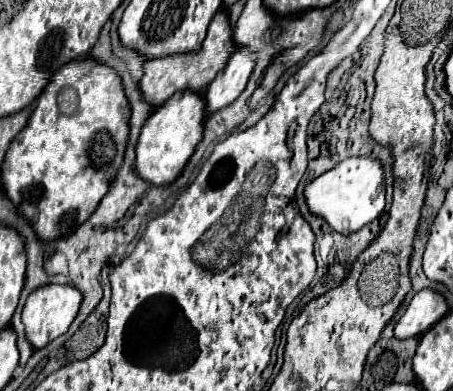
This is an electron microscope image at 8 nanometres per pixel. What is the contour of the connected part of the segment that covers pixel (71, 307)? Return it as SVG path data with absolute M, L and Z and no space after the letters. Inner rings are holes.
M42 285L42 287L34 289L28 295L24 311L22 311L22 323L26 327L26 339L36 349L48 345L52 339L56 339L68 331L68 327L72 325L72 321L78 315L80 305L82 305L82 293L72 285Z

